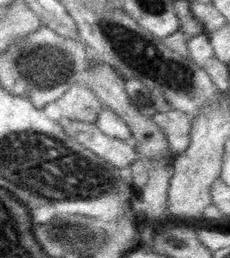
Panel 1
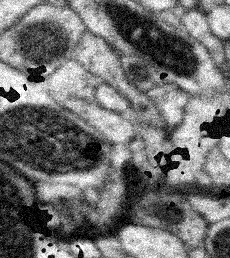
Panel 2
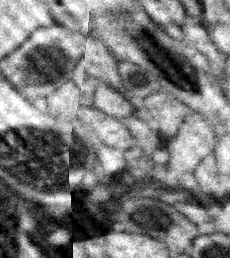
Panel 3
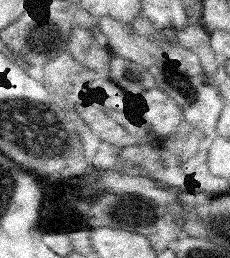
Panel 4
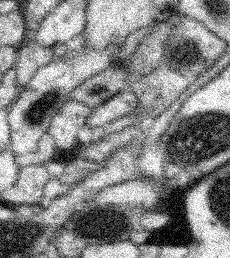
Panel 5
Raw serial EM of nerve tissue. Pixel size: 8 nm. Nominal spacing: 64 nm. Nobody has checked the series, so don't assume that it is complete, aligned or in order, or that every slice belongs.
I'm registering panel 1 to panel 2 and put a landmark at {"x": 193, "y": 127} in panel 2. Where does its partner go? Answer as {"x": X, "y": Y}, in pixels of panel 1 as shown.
{"x": 197, "y": 153}

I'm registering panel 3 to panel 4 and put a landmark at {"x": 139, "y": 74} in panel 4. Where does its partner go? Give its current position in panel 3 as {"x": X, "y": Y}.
{"x": 144, "y": 77}

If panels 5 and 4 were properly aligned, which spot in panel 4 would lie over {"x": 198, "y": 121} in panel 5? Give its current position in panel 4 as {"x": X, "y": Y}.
{"x": 31, "y": 107}

